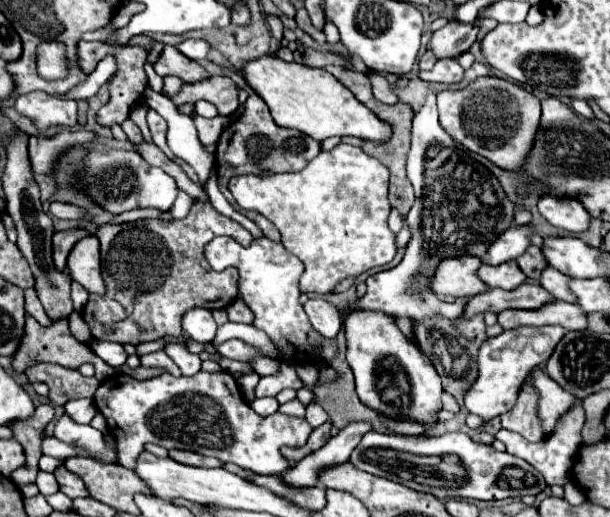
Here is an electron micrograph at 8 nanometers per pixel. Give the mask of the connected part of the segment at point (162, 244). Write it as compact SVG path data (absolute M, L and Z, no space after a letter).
M193 203L189 215L181 221L163 221L163 219L139 219L133 223L121 225L99 225L97 237L101 243L101 275L105 281L105 295L89 295L87 305L83 307L83 319L89 323L93 337L101 341L117 341L117 343L143 343L155 341L163 335L171 335L181 339L181 315L189 307L205 307L205 309L225 309L237 297L237 279L235 269L213 271L205 257L203 247L217 235L231 235L243 247L251 245L253 237L247 229L243 229L237 221L217 213L211 203Z

